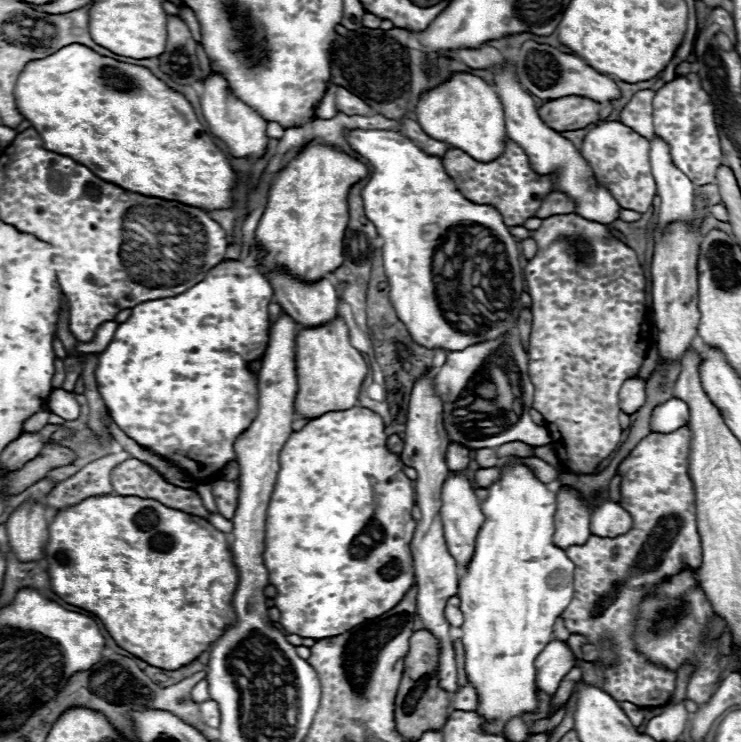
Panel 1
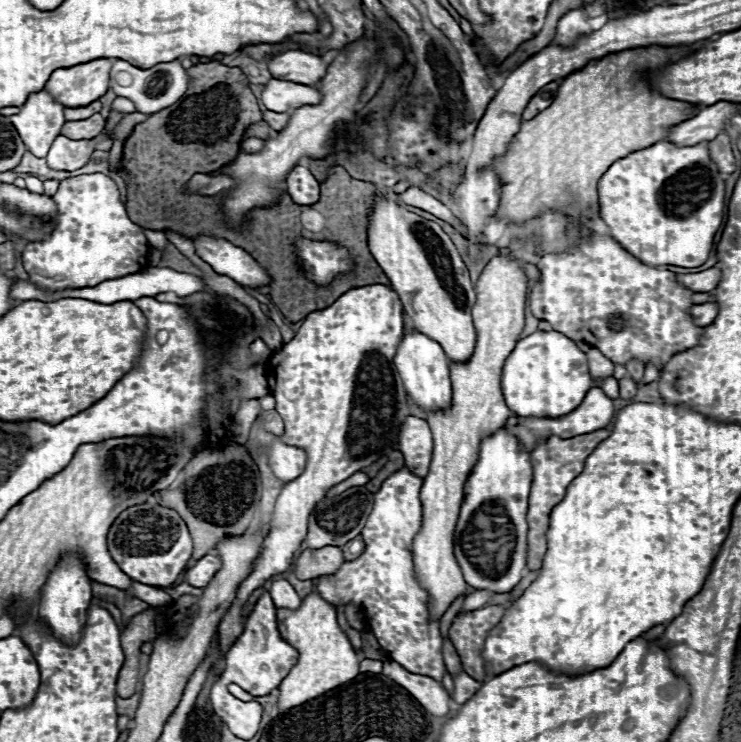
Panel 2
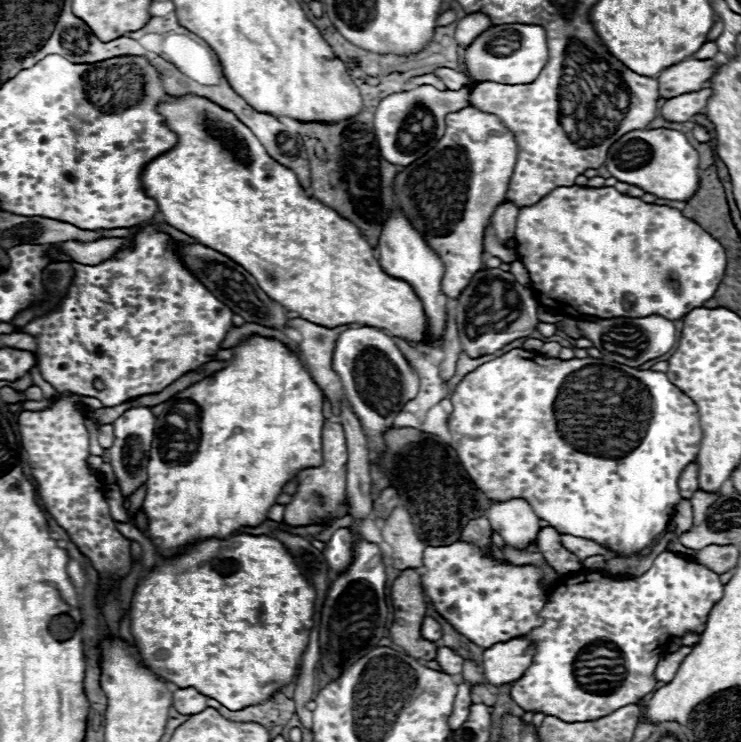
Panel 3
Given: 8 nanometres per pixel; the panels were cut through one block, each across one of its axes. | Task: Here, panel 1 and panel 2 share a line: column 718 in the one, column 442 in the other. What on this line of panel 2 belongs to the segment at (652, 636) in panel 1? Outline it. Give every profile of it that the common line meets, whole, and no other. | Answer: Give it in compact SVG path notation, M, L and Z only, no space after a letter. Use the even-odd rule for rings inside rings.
M406 466L384 480L374 494L374 510L362 530L366 550L360 558L344 562L336 574L326 576L314 586L334 606L354 602L364 608L366 620L382 650L412 674L442 680L446 666L442 660L442 636L438 622L428 618L428 594L414 578L412 540L422 526L420 488L422 478Z

